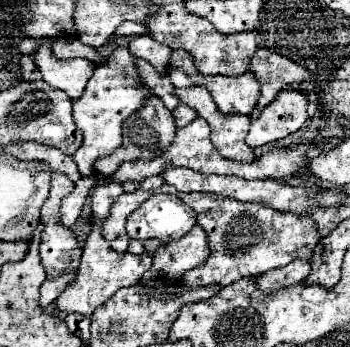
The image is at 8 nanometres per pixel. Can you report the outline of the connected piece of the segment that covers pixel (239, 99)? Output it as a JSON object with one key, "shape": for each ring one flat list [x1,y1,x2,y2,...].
{"shape":[[174,50,170,58,170,66,174,68,182,66,190,74,192,84,208,88,220,112,250,116,256,110,260,82,254,78,254,72,248,70,248,74,240,74,240,76,204,76,198,74,194,66,194,58,190,58,186,50]]}

